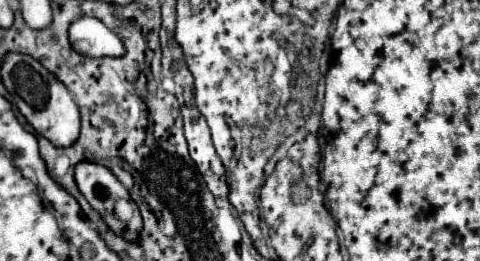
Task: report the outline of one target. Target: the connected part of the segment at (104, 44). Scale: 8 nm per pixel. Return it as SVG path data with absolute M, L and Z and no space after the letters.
M80 17L70 25L70 45L88 57L120 57L124 55L124 45L116 33L112 33L96 17Z

